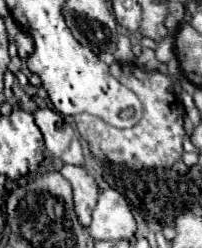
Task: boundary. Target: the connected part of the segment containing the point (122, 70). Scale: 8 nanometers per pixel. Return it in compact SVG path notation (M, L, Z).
M115 63L111 65L111 75L119 79L125 87L129 87L137 97L141 97L143 103L143 117L133 129L115 129L101 121L99 117L93 117L89 113L75 115L77 129L81 137L89 143L91 153L97 159L113 161L127 165L131 169L153 169L153 167L171 167L175 161L183 155L183 109L177 101L177 95L173 91L173 81L169 75L161 71L143 71L137 65L127 63Z

